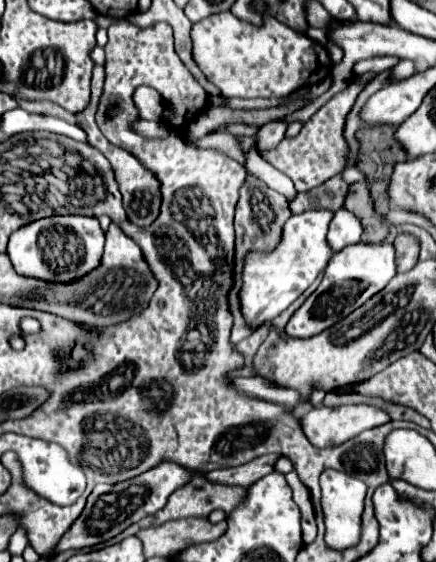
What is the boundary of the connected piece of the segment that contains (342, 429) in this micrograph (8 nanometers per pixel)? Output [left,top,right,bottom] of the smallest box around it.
[301,404,391,448]

